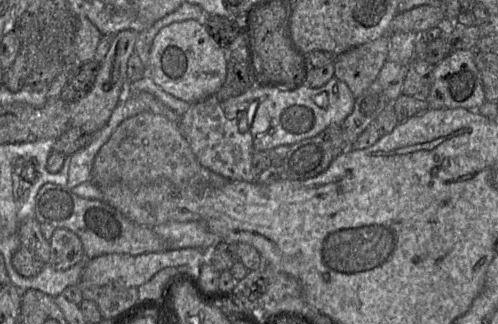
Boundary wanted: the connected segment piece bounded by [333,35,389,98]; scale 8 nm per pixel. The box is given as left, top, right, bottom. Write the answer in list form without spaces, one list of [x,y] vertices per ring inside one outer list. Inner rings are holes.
[[[389,37],[357,45],[335,56],[334,77],[347,84],[352,94],[361,95],[375,80],[387,60]]]

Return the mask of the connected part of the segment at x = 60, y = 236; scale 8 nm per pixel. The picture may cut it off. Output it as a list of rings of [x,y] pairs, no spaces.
[[[56,228],[49,242],[51,253],[48,264],[56,270],[67,270],[87,260],[80,238],[68,229]]]

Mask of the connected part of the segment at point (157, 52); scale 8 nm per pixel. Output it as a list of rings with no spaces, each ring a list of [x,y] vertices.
[[[203,20],[175,22],[162,28],[153,40],[148,74],[164,91],[188,103],[213,97],[227,75],[227,50],[215,43]]]

